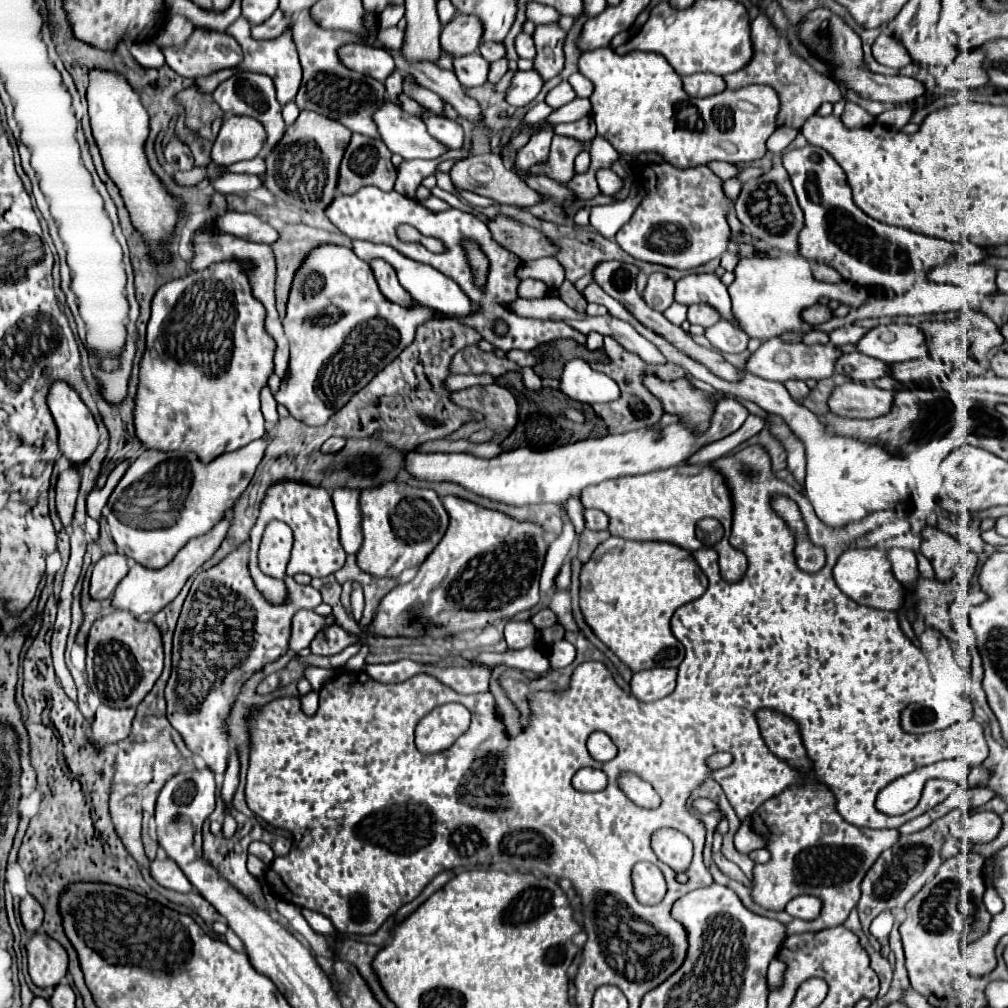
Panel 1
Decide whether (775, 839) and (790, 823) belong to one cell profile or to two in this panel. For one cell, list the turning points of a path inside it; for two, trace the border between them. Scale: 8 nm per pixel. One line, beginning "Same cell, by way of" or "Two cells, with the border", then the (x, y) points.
Same cell, by way of (780, 829)

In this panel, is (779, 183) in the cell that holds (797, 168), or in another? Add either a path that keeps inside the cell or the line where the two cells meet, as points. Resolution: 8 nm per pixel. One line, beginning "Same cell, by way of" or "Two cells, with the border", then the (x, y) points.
Two cells, with the border (780, 161), (783, 163), (783, 166), (786, 168), (786, 171), (788, 172), (792, 187)

